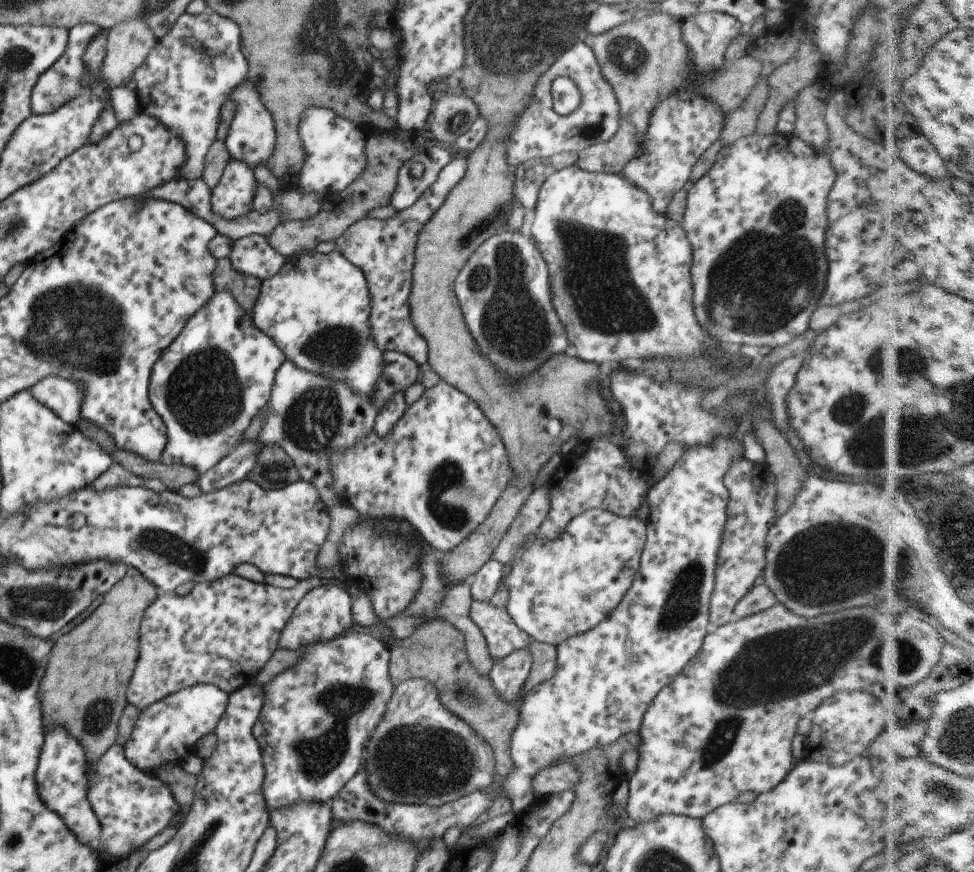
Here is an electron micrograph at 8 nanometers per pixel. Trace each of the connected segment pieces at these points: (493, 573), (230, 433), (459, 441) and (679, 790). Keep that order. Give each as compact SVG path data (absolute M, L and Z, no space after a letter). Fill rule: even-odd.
M491 559L483 564L469 579L469 590L471 599L475 602L487 602L503 577L503 565Z
M219 290L214 292L213 296L185 322L185 326L178 336L173 338L173 342L167 346L167 349L162 351L162 354L157 358L151 370L151 375L148 383L148 398L154 413L159 416L165 428L166 442L163 453L159 456L159 461L163 465L179 465L189 466L195 470L196 477L201 476L203 472L211 469L217 462L220 462L236 445L239 444L243 432L249 426L249 422L259 413L271 393L273 386L273 378L279 366L286 361L284 355L279 351L279 348L265 335L261 330L257 330L253 326L253 322L249 314L241 311L241 306L235 302L235 298L229 294L229 290Z
M442 381L429 390L424 389L422 396L411 406L406 406L391 434L379 438L371 432L367 438L361 438L359 444L355 442L351 450L335 452L331 449L330 452L331 486L343 503L359 512L362 518L395 516L397 520L401 518L409 522L439 554L455 549L477 530L513 476L503 442L495 428L471 398Z
M778 601L771 608L762 612L741 619L732 619L723 626L710 628L703 638L698 654L695 654L695 657L691 658L686 666L683 666L681 672L674 676L671 684L665 686L651 700L641 718L641 724L637 731L639 746L635 750L637 766L635 766L635 772L629 773L624 780L624 783L629 786L626 812L630 822L642 825L643 822L651 822L665 813L703 819L711 813L711 810L719 806L728 806L736 797L739 797L739 794L747 792L757 796L775 789L792 768L791 744L799 720L804 717L809 718L813 710L819 706L819 702L825 698L830 698L835 692L864 691L870 689L874 684L891 684L893 682L893 684L901 687L918 686L933 673L933 670L942 661L945 642L945 638L937 628L934 628L923 616L912 612L907 612L907 614L897 616L897 618L893 614L891 620L887 620L887 614L879 614L873 608L853 608L853 610L843 610L843 612L835 610L835 612L819 614L819 616L812 618L801 618L799 614L789 612ZM877 618L881 618L883 622L879 624Z

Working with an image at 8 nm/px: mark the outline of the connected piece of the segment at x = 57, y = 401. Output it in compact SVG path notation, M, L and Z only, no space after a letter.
M49 376L39 380L28 390L31 396L35 396L35 400L47 406L63 422L74 425L79 420L79 404L87 390L77 380Z

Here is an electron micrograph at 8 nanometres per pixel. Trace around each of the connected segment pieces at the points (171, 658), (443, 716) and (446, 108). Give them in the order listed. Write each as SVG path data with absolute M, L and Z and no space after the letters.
M231 573L213 582L194 584L191 592L185 596L175 596L172 593L161 598L156 597L151 605L145 608L145 618L139 626L139 656L125 692L125 700L141 711L170 693L195 684L213 684L229 696L246 685L270 659L277 649L279 632L286 626L301 598L311 588L326 583L342 584L339 580L312 577L298 581L293 588L283 589L265 583L255 584Z
M406 679L394 687L362 757L367 786L375 798L391 804L441 806L496 782L491 748L461 718L445 710L435 688L424 679Z
M443 94L435 102L428 120L435 141L451 145L469 131L469 126L480 117L475 104L464 94Z

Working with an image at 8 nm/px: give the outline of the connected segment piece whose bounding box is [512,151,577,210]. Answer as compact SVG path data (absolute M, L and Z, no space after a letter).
M566 151L545 160L532 159L519 164L513 169L512 196L523 209L533 210L543 180L561 168L576 165L576 162L577 153Z

